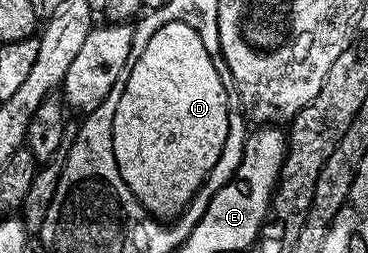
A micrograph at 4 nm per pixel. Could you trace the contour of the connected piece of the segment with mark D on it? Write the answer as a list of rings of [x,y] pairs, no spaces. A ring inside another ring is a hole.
[[[179,21],[164,24],[156,31],[155,35],[152,35],[152,38],[148,39],[143,54],[131,64],[125,78],[124,94],[120,97],[120,103],[116,103],[116,115],[112,119],[112,151],[116,155],[116,167],[124,179],[129,196],[139,201],[147,213],[158,219],[177,218],[186,205],[193,201],[195,193],[201,189],[202,184],[206,182],[206,176],[212,171],[212,166],[216,164],[216,159],[220,159],[220,151],[224,151],[224,143],[228,139],[230,110],[232,108],[227,99],[229,90],[227,86],[225,87],[227,85],[225,78],[222,78],[216,71],[215,63],[208,55],[196,29]]]

